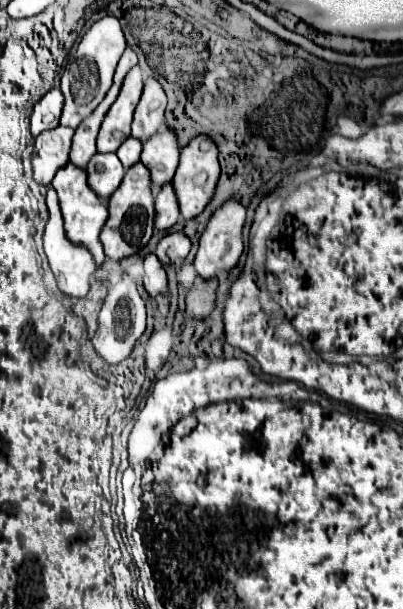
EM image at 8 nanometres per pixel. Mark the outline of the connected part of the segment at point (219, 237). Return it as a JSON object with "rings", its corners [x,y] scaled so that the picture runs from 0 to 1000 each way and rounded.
{"rings":[[[568,327],[548,343],[529,350],[524,363],[514,366],[499,386],[494,412],[484,422],[484,445],[494,448],[494,455],[519,461],[538,455],[543,445],[573,445],[593,432],[593,422],[603,415],[603,389],[598,389],[603,369],[608,369],[608,343],[583,327]]]}

